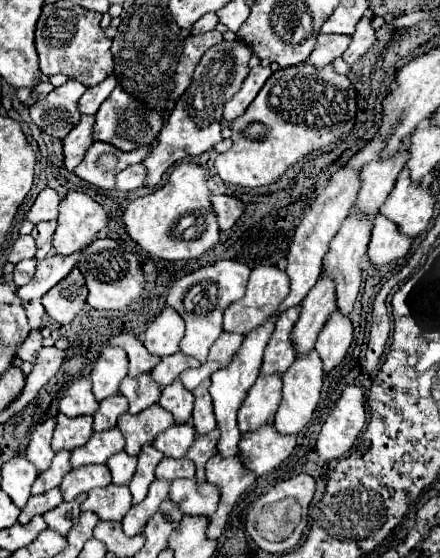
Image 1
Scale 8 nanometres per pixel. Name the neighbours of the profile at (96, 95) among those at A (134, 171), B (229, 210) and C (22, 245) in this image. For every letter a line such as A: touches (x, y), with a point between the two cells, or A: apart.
A: apart
B: apart
C: apart

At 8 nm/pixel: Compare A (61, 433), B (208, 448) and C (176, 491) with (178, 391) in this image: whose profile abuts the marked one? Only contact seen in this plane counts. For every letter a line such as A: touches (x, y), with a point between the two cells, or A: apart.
A: apart
B: apart
C: apart

